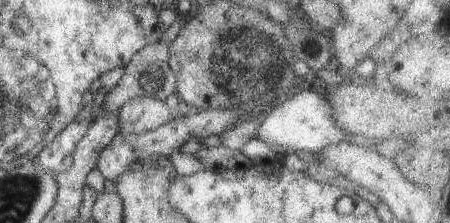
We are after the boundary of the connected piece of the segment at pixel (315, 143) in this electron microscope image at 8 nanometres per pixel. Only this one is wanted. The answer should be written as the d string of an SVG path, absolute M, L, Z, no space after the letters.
M302 89L274 109L269 111L259 122L256 136L273 150L292 149L296 153L317 152L319 149L343 140L356 140L355 135L348 134L337 126L332 115L332 106L326 101L323 92Z

